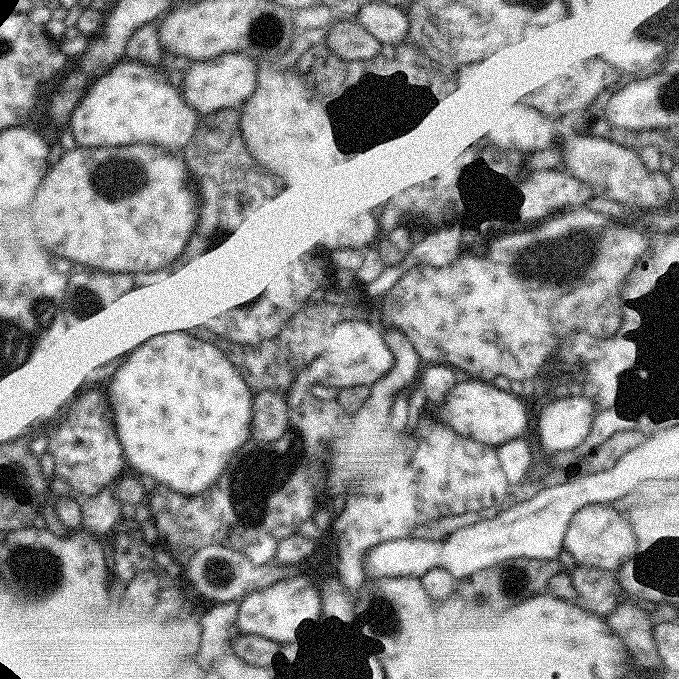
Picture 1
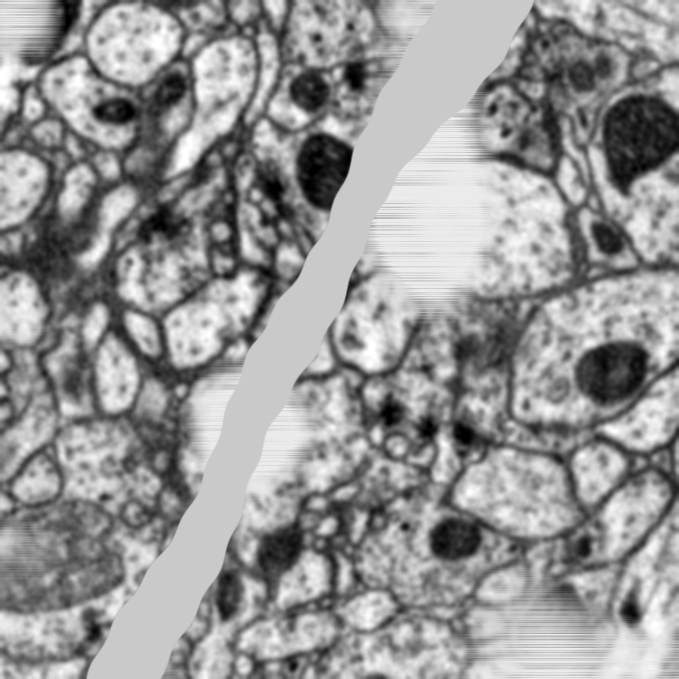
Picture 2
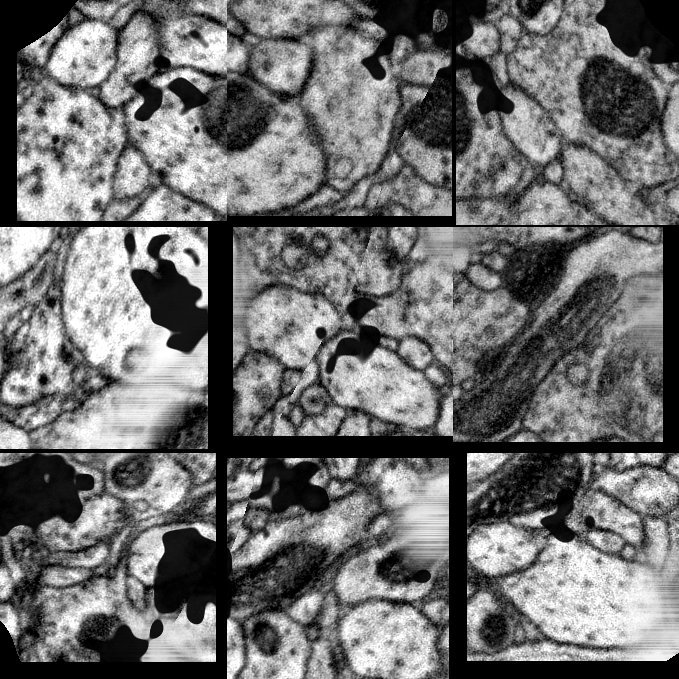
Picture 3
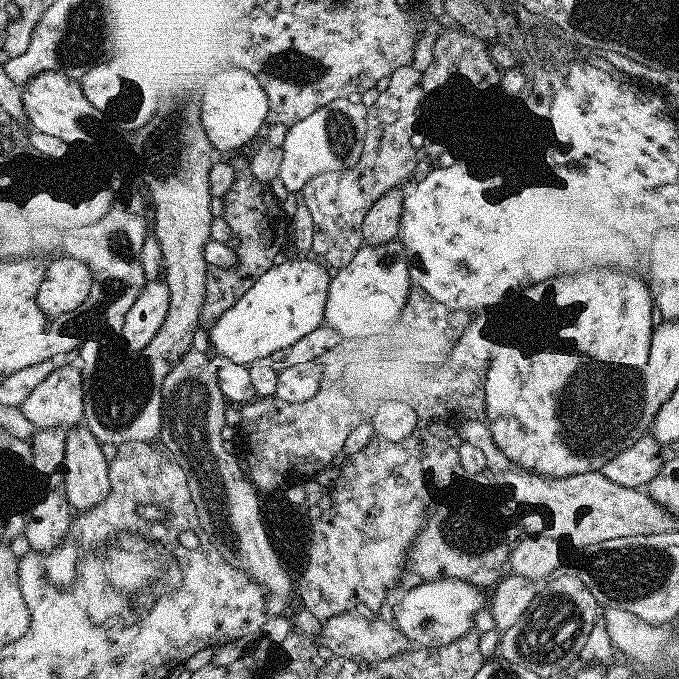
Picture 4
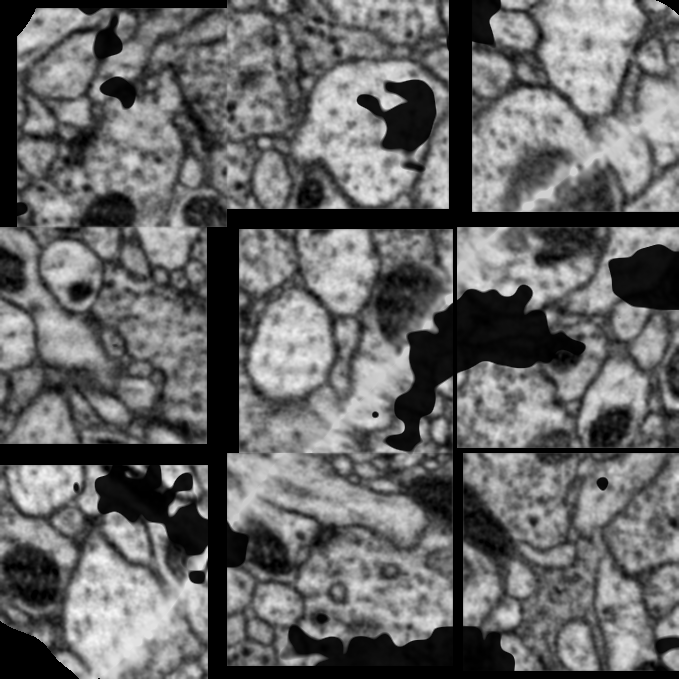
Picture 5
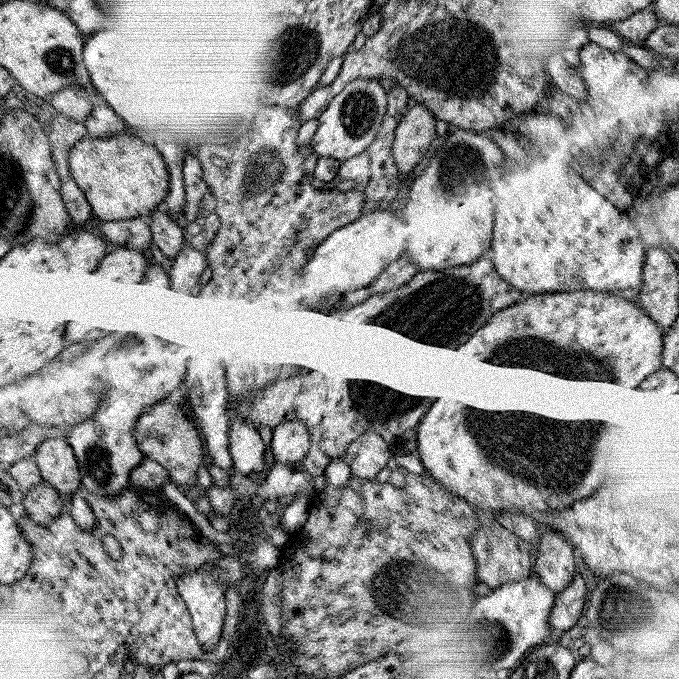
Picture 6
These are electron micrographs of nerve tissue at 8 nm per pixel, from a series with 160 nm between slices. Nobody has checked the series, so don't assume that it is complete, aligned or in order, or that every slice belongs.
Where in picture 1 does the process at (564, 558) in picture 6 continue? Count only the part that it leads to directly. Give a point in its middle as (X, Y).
(347, 39)

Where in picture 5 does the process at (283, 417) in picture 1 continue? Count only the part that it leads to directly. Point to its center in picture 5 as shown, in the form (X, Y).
(272, 184)

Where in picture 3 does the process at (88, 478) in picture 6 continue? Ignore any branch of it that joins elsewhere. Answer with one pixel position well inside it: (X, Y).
(536, 487)

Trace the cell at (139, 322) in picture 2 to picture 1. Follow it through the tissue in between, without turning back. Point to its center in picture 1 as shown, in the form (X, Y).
(513, 457)

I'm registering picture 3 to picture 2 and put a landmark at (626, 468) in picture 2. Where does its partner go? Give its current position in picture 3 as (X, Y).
(280, 52)

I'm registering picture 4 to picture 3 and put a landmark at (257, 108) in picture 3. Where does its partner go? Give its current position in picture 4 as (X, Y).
(595, 425)

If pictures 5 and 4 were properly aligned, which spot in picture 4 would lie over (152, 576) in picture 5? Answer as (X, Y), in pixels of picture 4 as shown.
(51, 316)

